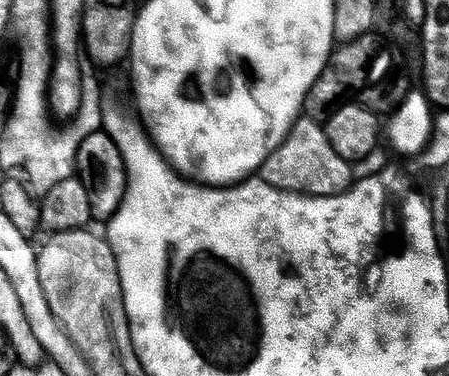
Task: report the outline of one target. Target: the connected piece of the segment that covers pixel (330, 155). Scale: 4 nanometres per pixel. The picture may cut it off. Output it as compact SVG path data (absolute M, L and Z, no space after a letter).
M308 116L294 122L282 146L262 164L261 180L284 193L302 193L306 197L339 197L355 184L351 162L344 160L329 143L325 128Z

